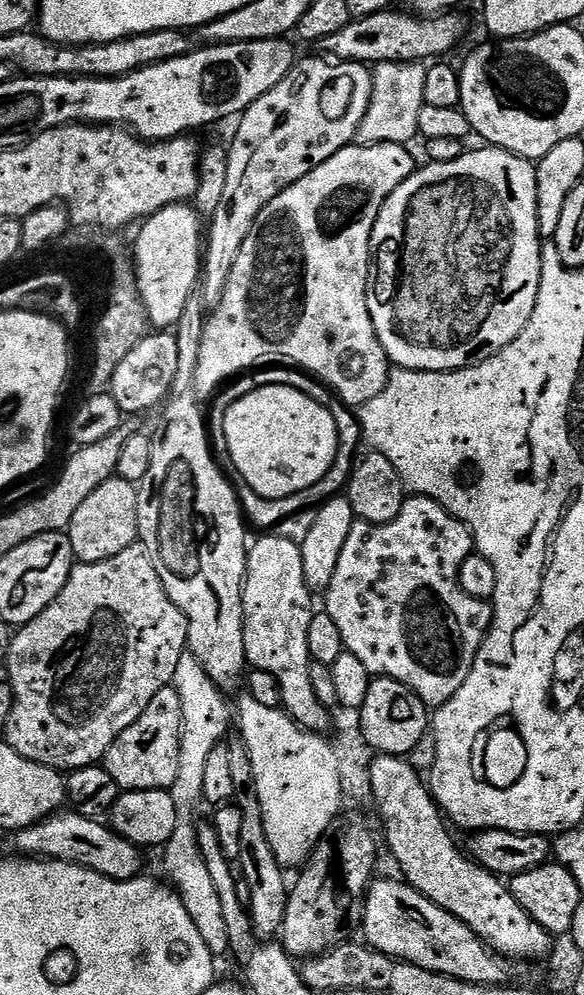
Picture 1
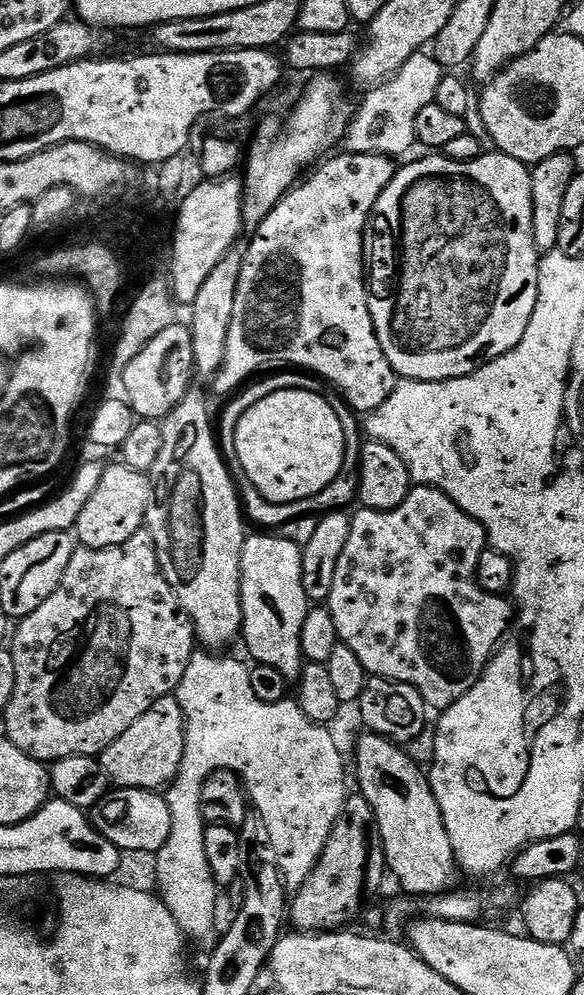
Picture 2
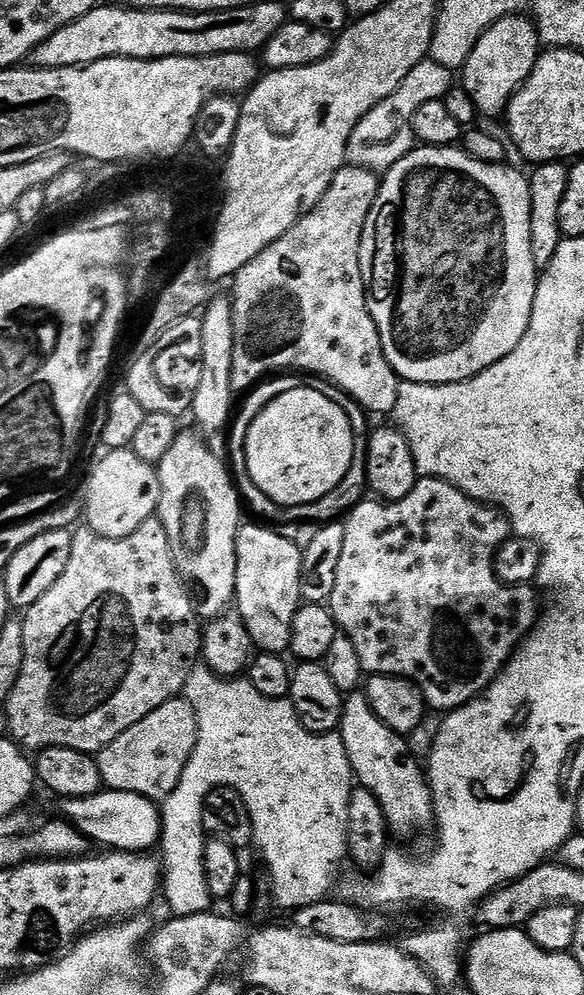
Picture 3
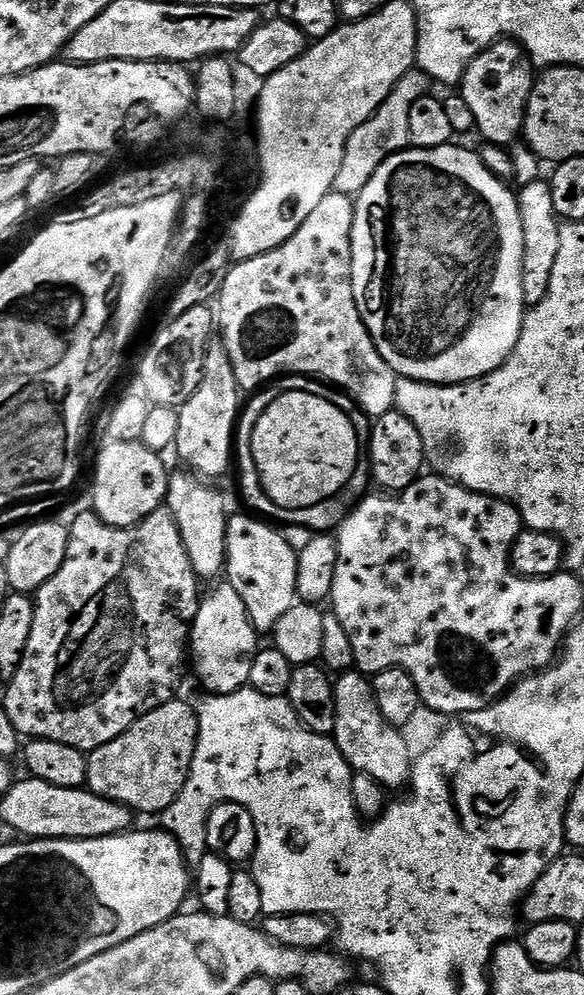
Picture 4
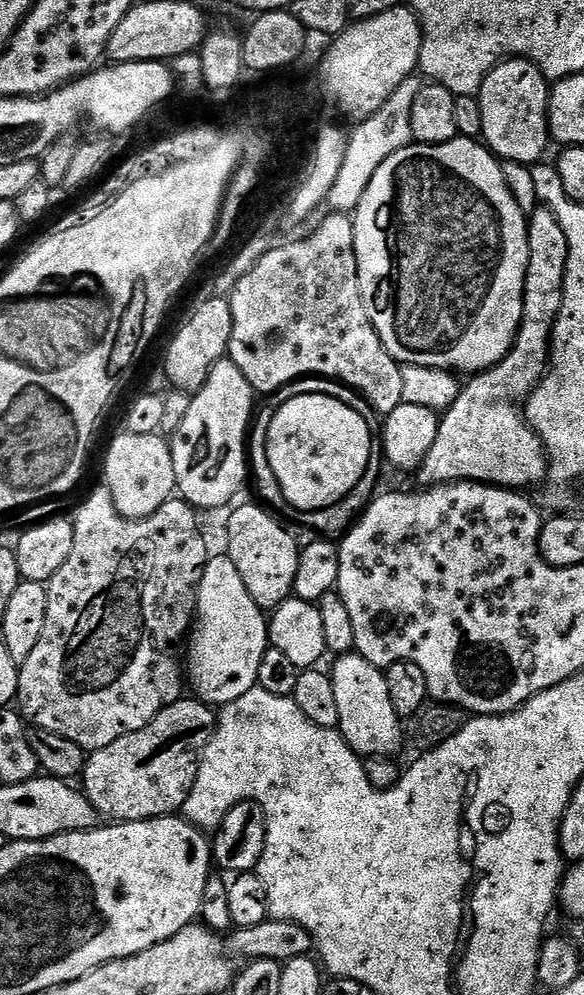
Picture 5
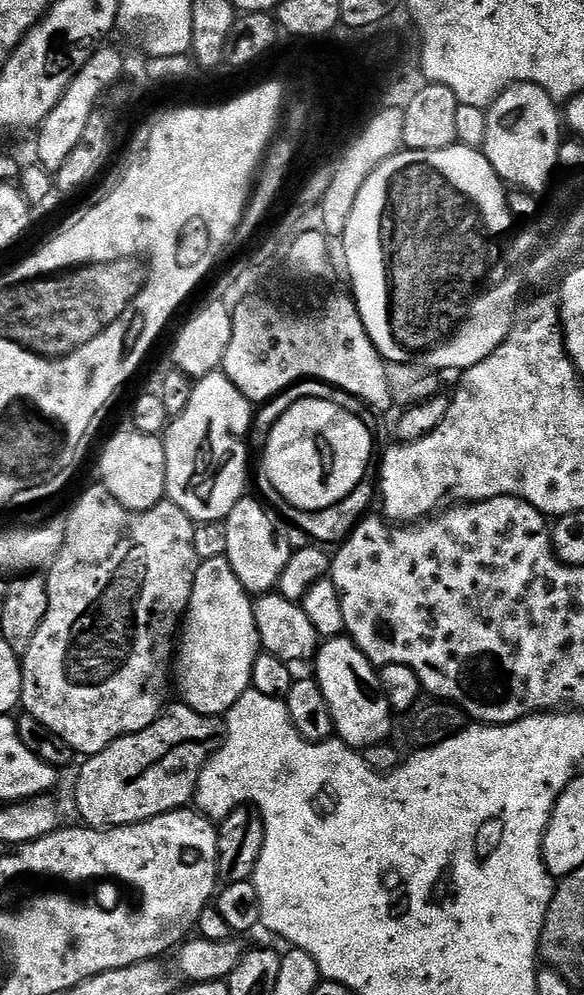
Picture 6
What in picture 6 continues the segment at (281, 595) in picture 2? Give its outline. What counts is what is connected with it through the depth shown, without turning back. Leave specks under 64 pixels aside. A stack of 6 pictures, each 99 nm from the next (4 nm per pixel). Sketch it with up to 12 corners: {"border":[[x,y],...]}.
{"border":[[259,499],[222,524],[223,551],[249,594],[279,585],[293,550]]}

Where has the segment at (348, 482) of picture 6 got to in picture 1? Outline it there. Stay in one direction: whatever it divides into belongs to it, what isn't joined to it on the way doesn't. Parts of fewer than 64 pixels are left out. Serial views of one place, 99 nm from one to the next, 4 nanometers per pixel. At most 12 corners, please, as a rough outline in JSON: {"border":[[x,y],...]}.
{"border":[[289,385],[226,410],[238,474],[290,498],[338,463],[333,409]]}

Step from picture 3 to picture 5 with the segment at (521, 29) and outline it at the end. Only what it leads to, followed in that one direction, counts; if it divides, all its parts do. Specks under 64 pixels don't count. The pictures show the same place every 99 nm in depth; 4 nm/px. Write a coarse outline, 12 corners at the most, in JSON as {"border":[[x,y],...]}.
{"border":[[505,58],[480,84],[480,136],[510,164],[550,145],[549,81]]}

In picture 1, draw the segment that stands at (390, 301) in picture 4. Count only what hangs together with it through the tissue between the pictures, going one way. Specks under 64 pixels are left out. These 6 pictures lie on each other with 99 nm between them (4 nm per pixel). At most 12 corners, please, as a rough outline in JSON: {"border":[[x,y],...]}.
{"border":[[428,162],[372,231],[389,361],[453,372],[530,322],[536,164]]}

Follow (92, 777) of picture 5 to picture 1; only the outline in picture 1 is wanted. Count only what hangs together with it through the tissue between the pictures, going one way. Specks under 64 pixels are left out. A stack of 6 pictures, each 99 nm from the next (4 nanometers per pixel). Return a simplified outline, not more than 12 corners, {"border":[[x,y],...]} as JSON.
{"border":[[154,694],[102,767],[125,792],[171,789],[182,702]]}

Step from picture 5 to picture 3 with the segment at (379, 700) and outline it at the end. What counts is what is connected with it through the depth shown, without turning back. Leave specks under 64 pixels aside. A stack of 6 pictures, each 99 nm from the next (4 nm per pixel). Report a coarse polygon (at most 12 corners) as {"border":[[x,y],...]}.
{"border":[[345,699],[338,734],[393,837],[433,827],[432,787],[408,742]]}

